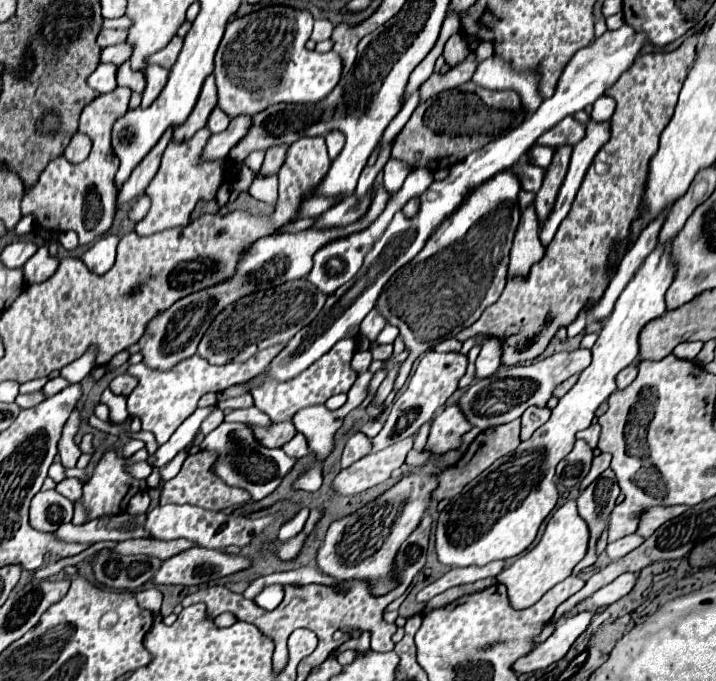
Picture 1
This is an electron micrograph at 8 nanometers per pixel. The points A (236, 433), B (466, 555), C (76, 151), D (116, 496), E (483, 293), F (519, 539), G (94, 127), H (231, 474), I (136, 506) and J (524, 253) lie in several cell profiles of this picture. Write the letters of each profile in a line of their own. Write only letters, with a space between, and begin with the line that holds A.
A H
B F
C
D
E
G
I
J

